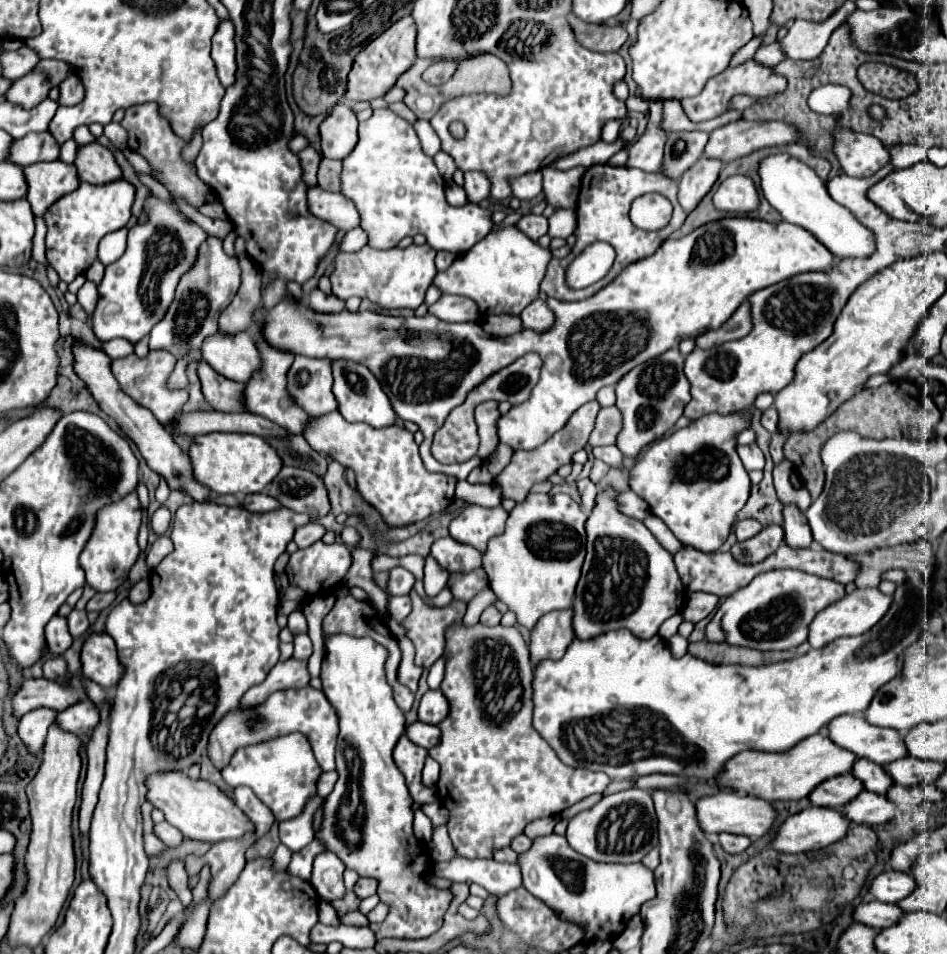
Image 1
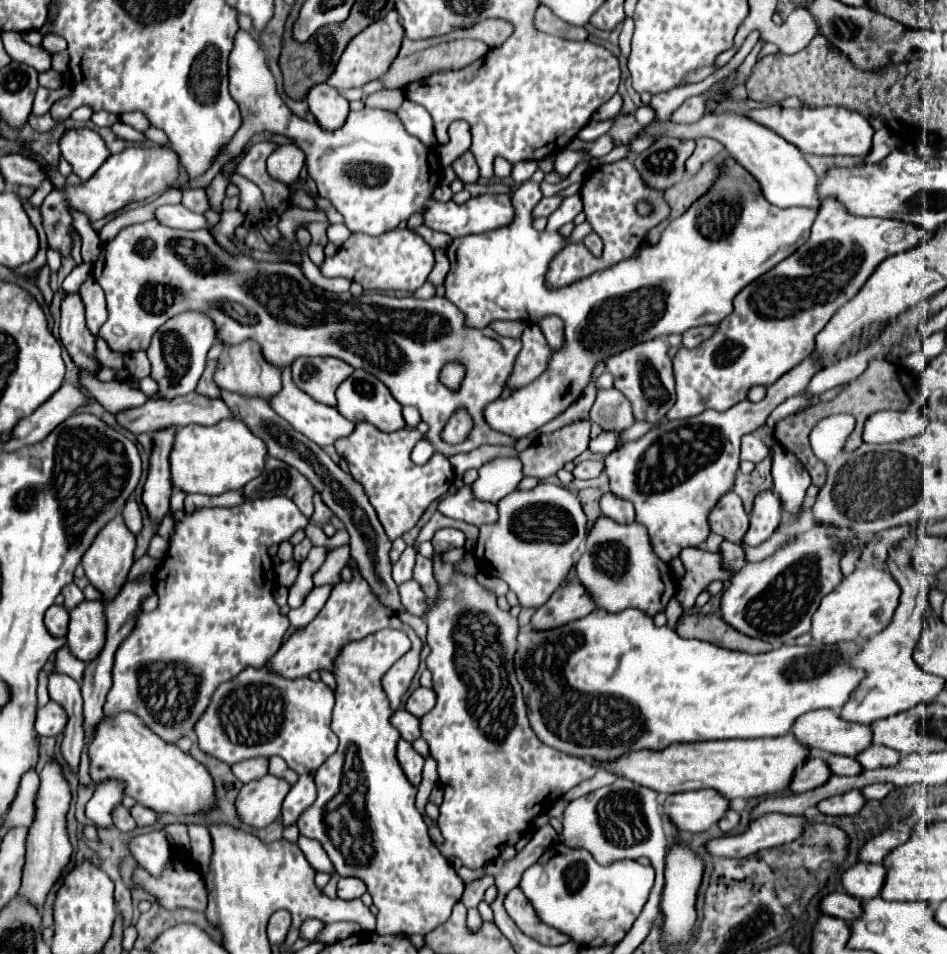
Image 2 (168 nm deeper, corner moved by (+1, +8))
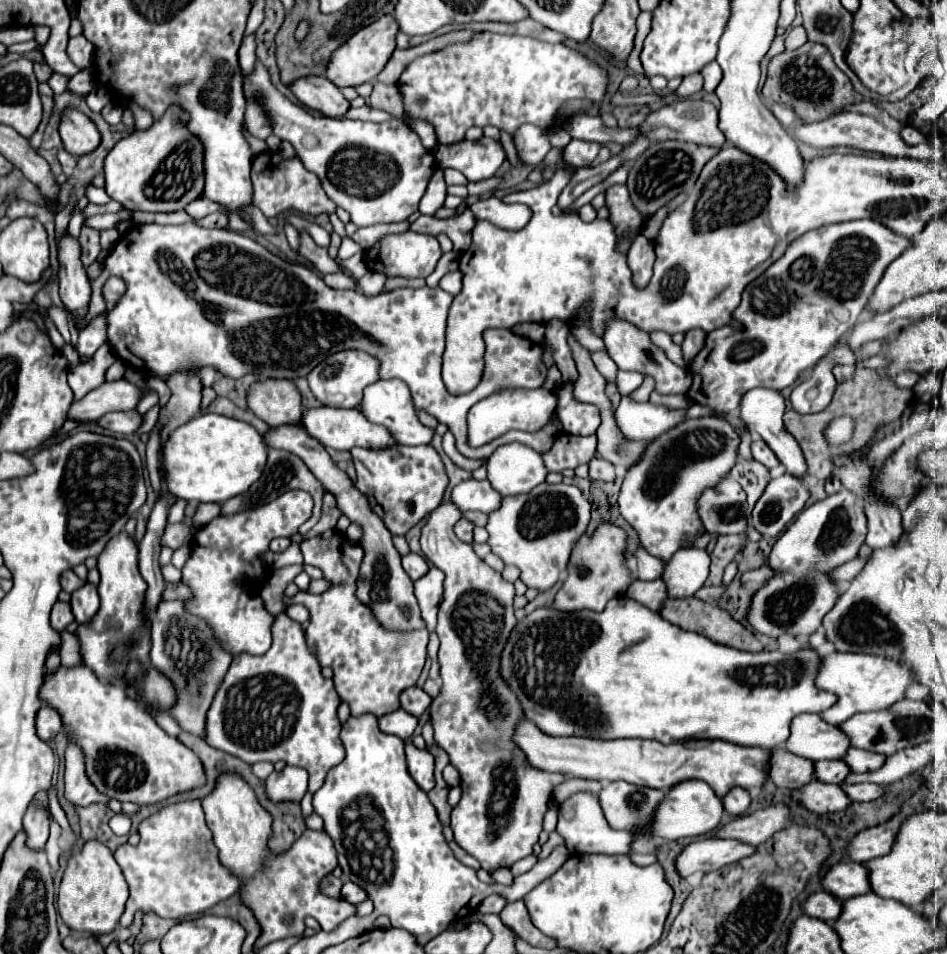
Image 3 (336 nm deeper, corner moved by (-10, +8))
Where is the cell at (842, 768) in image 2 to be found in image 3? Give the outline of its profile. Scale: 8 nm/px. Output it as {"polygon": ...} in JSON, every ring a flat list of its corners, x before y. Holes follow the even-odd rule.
{"polygon":[[835,760,835,762,815,762,815,778,819,782,829,782,829,784,841,784,851,768,847,766,845,760]]}

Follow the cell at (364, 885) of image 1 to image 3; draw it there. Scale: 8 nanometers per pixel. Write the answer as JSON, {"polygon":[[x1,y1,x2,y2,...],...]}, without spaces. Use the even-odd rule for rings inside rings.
{"polygon":[[345,882,343,884,343,890,341,890,341,896,351,902,351,904,361,904,363,900,367,900,367,894,363,892,361,886,357,886,355,882]]}

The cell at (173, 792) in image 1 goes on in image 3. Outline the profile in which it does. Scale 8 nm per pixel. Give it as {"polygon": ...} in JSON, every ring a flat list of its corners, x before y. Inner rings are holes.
{"polygon":[[87,666,77,668,59,668,55,674,47,674,47,682,43,684,43,702,49,702,59,710,63,724,71,728,71,738,85,750,87,754,87,776,97,786,97,790,109,798,117,798,119,802,135,802,139,806,149,806,163,802,175,794,195,790,207,782,205,768,201,760,177,738,169,736,155,718,139,706,123,686,113,686,101,682,95,672]]}

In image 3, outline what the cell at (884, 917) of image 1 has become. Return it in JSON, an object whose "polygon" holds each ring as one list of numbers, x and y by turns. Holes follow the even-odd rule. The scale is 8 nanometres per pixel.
{"polygon":[[815,892,811,894,805,904,803,904,803,910,807,916,813,916,813,918,821,918,825,922,835,922,839,918,839,914,843,912,843,904,839,898,835,898,833,894,827,894,827,892]]}

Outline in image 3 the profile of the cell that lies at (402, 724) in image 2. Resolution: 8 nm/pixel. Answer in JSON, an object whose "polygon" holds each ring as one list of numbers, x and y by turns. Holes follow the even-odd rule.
{"polygon":[[395,710,395,714,385,714,379,718,379,728,387,734,395,734,403,740,411,738,417,728,417,718,405,710]]}

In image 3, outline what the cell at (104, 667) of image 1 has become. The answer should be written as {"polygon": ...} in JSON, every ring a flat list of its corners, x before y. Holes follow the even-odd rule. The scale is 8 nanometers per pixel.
{"polygon":[[87,582,87,586,83,586,83,590,79,590,71,596,71,606,73,606,73,614,75,614,77,624,91,622,101,606,97,588]]}

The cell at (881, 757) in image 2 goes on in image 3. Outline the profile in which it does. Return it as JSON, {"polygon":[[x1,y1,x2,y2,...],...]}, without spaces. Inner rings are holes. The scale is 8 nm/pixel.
{"polygon":[[853,748,851,752,847,752,845,762,851,766,851,772,871,772,877,770,879,766,883,766,887,760,887,756,883,754,875,754,869,750,861,750,861,748]]}

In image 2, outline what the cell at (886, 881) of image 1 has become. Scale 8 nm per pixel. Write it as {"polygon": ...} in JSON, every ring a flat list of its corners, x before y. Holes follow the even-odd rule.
{"polygon":[[858,862,850,866,846,872,842,872,838,882,846,894,858,900,868,900,880,894,884,886,884,878,886,878,886,868,882,864]]}

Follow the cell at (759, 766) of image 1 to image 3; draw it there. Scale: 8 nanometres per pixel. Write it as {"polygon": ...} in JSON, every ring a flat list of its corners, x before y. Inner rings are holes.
{"polygon":[[525,720,517,726,515,742,527,754,531,766,547,772,561,772,575,778,589,780,625,780,629,784,671,790,685,780,703,780,713,792,723,798,731,788,741,786,763,788,769,782,771,750,759,746,739,746,725,740,685,740,663,746,655,740,621,738,621,740,591,740,591,738,555,738,539,732,539,728]]}

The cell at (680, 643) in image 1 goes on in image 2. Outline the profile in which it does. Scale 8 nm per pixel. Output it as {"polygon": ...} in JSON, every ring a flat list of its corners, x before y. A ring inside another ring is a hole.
{"polygon":[[672,596,670,600,668,600,668,606,664,608,664,614,666,614,666,618,668,618,668,626,670,628,674,628,676,626,676,622,678,622,678,618,682,616,682,606,680,606,680,602]]}

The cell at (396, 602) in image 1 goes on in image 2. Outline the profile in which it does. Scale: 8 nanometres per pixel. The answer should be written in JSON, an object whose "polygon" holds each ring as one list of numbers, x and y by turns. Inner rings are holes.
{"polygon":[[414,578,400,584,400,596,402,596,402,604,406,606,406,610,410,614,424,616,424,612,426,612,426,594]]}

